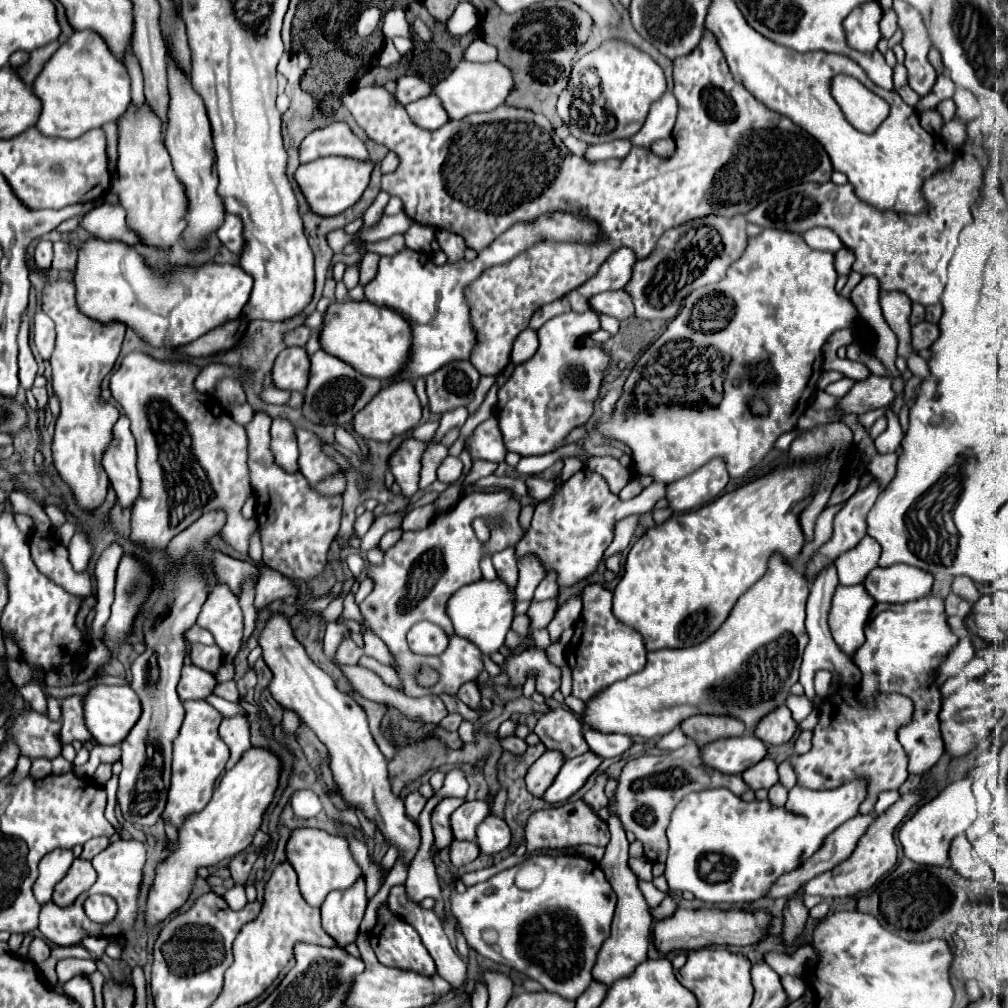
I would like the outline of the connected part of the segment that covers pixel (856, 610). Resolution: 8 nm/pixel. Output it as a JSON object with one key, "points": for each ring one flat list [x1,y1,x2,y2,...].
{"points":[[838,586,832,598,830,610,830,630,838,648,846,656,854,656,856,648,864,644,864,624,868,622,868,612,876,600,868,596,868,590,860,586]]}

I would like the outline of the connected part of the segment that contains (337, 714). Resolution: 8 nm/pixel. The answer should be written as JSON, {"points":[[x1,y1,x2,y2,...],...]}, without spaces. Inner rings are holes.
{"points":[[270,614,268,622,264,624,258,636,258,646,262,648,264,662,274,674,270,682,270,692,274,700,284,708,298,712,306,726,328,748,330,768,342,798,352,802,356,808,362,808,366,816,378,824,386,840,398,846,400,856,404,856,406,862,410,862,418,850,420,832,418,826,412,820,408,820,404,812,404,802,390,790,386,770,388,760,380,752,374,736,370,734,364,708,354,698,340,692,334,686,334,680,308,658,304,646,294,638,290,618,286,614]]}

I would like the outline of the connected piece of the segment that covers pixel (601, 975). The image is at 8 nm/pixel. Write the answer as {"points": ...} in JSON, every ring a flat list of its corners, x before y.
{"points":[[610,812,608,826,610,826,612,840,606,846,604,858,600,860,600,868,604,868,604,874,608,876,608,882,612,884,612,888,618,896,618,904,616,904,616,912,614,912,612,934,604,940,604,944,598,952,596,966,592,970,594,980,600,984,606,984,606,986,610,986,612,982,616,982,620,978,630,976,632,970,636,970,636,966,648,958,648,934,650,934,650,924,652,924,652,916,648,914,648,904,646,904,642,892,638,890,638,880,632,874,632,870,628,868,628,840,626,840,626,832,624,832,616,812]]}

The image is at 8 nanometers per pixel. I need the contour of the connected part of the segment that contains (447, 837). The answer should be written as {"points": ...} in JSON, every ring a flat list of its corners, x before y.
{"points":[[446,798,434,808,434,812,432,812,432,830,434,830,434,844,436,844,438,850,450,848,450,844,454,840,452,826,450,826,450,816,464,802,466,802,464,798]]}

